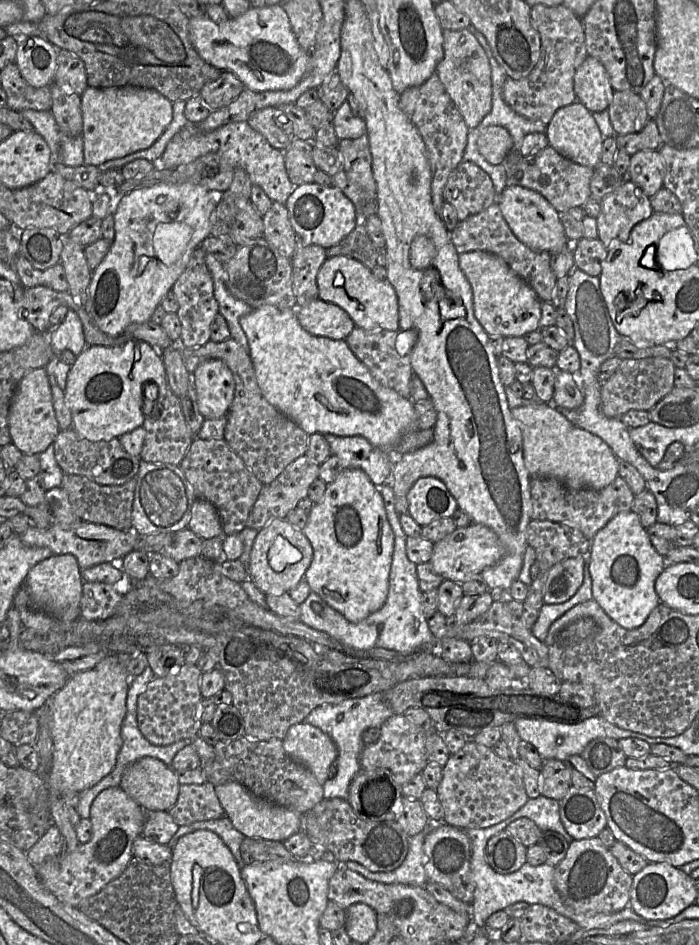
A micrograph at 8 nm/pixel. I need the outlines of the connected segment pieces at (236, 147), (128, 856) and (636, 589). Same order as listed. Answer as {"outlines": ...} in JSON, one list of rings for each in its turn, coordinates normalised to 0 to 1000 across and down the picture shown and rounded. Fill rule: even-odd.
{"outlines":[[[[353,128],[330,129],[296,141],[286,139],[283,132],[269,131],[242,149],[229,167],[216,171],[223,174],[223,180],[235,180],[272,172],[296,162],[312,163],[333,178],[348,178],[361,195],[371,196],[392,214],[408,217],[422,200],[409,180],[406,161],[386,153]]],[[[159,833],[144,837],[134,846],[129,855],[132,885],[129,889],[113,895],[93,907],[80,907],[57,916],[52,922],[63,938],[86,953],[107,961],[113,956],[144,943],[157,932],[170,928],[190,908],[190,891],[203,881],[209,858],[187,846],[173,834]]],[[[903,540],[876,548],[845,572],[843,606],[848,634],[874,656],[894,666],[904,667],[918,662],[933,646],[946,638],[936,618],[948,603],[950,589],[938,584],[928,571],[926,560],[918,558],[913,545]]]]}

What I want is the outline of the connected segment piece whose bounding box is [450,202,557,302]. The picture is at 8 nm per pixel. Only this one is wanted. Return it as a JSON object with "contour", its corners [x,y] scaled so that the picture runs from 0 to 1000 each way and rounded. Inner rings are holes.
{"contour":[[[711,214],[667,233],[657,234],[644,246],[645,254],[657,269],[672,266],[695,266],[718,273],[728,283],[767,309],[774,319],[788,319],[797,294],[788,284],[790,270],[765,266],[747,257],[732,246]]]}

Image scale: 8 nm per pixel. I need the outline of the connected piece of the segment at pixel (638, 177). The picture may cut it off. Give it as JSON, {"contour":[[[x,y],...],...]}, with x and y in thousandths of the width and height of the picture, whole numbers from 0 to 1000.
{"contour":[[[918,159],[901,166],[897,188],[931,210],[948,198],[950,170],[941,159]]]}

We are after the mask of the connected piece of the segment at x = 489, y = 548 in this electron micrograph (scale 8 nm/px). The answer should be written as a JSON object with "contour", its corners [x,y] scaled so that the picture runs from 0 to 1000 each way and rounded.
{"contour":[[[674,553],[664,559],[655,559],[635,570],[621,575],[618,589],[614,596],[621,604],[635,614],[657,618],[670,616],[690,604],[714,595],[721,586],[712,567],[690,554]]]}

